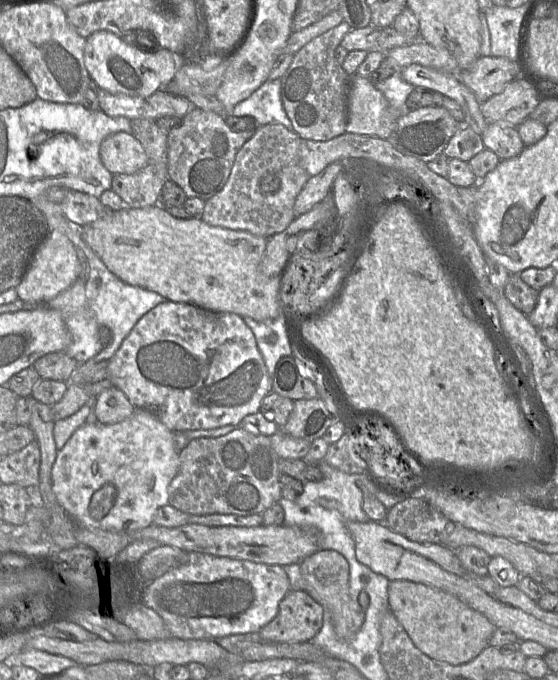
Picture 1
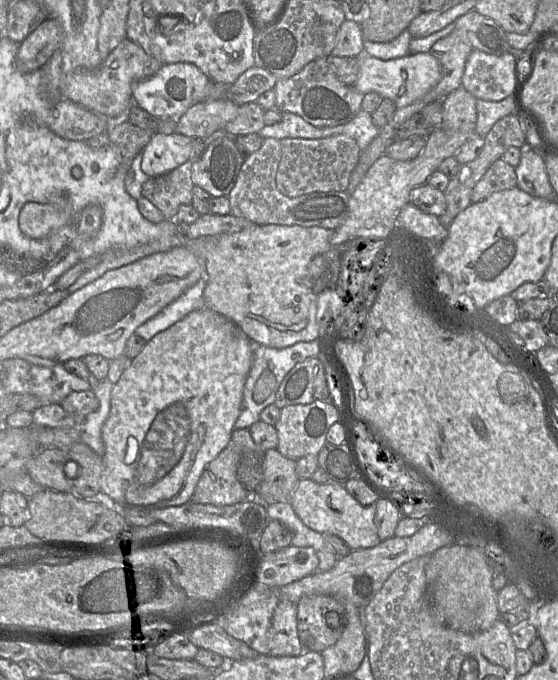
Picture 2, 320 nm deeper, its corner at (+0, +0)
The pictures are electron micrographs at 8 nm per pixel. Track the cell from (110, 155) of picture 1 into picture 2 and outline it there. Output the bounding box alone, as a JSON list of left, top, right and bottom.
[142,134,193,177]

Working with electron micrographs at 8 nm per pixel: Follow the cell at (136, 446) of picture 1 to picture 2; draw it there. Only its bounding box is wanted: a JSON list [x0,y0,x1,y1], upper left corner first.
[101,307,254,509]

